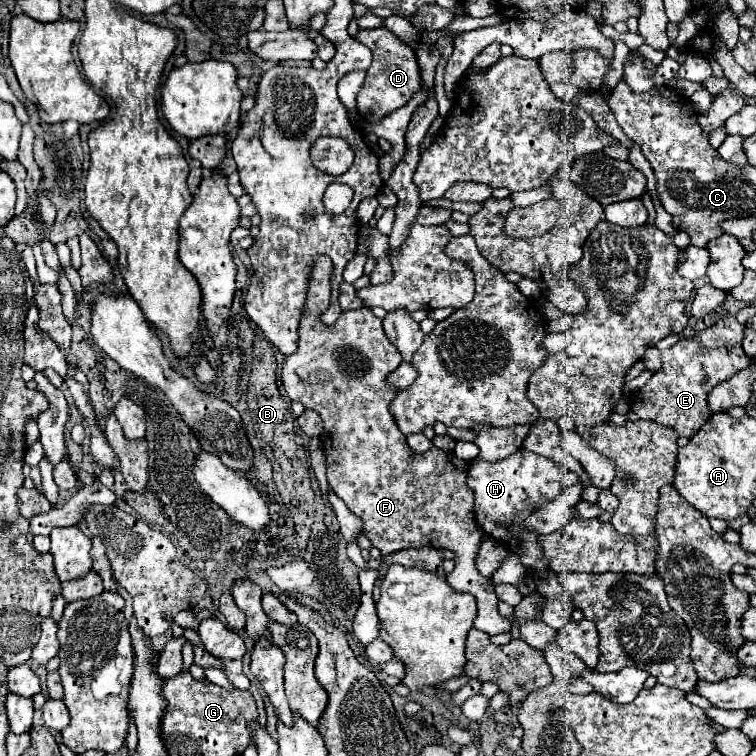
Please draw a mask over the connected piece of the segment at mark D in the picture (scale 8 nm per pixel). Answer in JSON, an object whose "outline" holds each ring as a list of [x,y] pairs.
{"outline":[[[359,29],[355,39],[367,45],[373,53],[373,63],[367,69],[365,83],[357,93],[357,107],[367,121],[377,123],[391,111],[403,107],[419,91],[421,81],[419,81],[417,57],[415,51],[397,35],[393,35],[389,29]]]}

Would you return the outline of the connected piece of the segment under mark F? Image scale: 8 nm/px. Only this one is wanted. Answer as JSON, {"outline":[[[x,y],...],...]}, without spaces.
{"outline":[[[317,257],[307,311],[299,327],[299,347],[285,359],[281,369],[289,399],[317,411],[323,419],[321,443],[327,459],[327,481],[349,511],[363,521],[365,535],[383,555],[425,545],[451,549],[456,565],[446,580],[455,591],[475,597],[479,607],[475,629],[487,635],[511,631],[511,621],[497,611],[493,581],[481,577],[475,567],[483,531],[475,521],[473,491],[465,481],[469,463],[437,447],[423,455],[409,449],[389,411],[399,391],[387,383],[387,375],[399,367],[401,353],[385,337],[381,319],[367,307],[341,313],[333,325],[323,325],[317,317],[329,307],[331,267],[329,257]]]}

